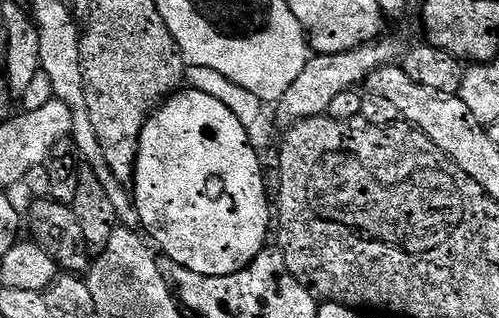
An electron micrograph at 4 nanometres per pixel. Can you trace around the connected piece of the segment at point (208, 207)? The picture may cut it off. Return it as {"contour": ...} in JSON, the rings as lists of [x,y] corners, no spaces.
{"contour":[[[191,89],[181,90],[171,96],[163,105],[157,107],[142,129],[134,180],[134,198],[136,212],[140,218],[140,227],[143,234],[158,248],[160,255],[170,257],[170,261],[190,269],[190,273],[202,273],[206,277],[226,277],[230,273],[238,273],[242,269],[246,269],[246,265],[250,265],[250,261],[254,261],[254,257],[258,257],[258,253],[262,253],[269,242],[268,226],[271,223],[273,226],[274,211],[270,206],[270,191],[268,195],[267,189],[264,188],[264,175],[260,172],[260,159],[256,156],[256,151],[252,148],[248,135],[250,135],[249,128],[244,127],[242,121],[238,121],[238,117],[234,117],[234,113],[230,113],[230,109],[226,109],[226,105],[222,105],[222,101],[208,96],[207,93],[198,93]]]}

